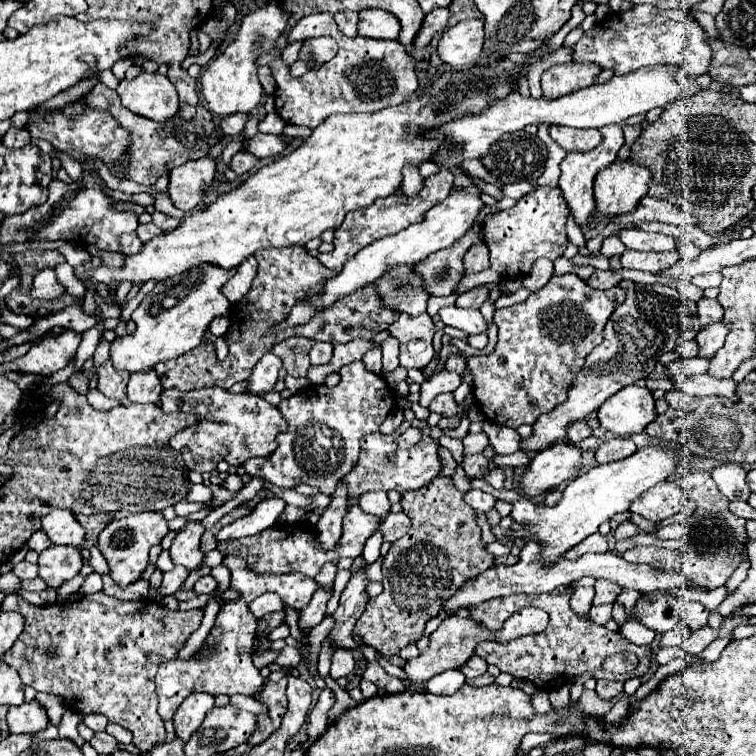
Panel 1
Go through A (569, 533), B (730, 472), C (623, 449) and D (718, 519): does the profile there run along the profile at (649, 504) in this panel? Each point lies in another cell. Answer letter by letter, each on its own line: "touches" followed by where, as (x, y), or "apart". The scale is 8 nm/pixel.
A: touches (647, 489)
B: apart
C: apart
D: touches (677, 483)

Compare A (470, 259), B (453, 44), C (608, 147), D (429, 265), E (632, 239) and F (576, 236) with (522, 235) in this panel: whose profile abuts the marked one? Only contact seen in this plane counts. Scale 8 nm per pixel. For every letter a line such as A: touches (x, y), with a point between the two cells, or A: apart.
A: touches (488, 253)
B: apart
C: touches (564, 198)
D: touches (483, 231)
E: apart
F: touches (565, 227)

